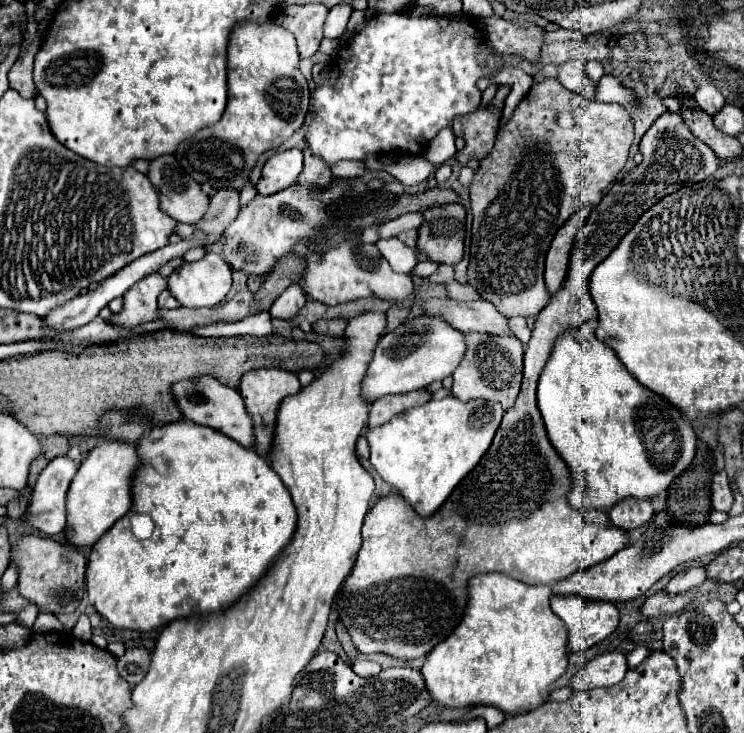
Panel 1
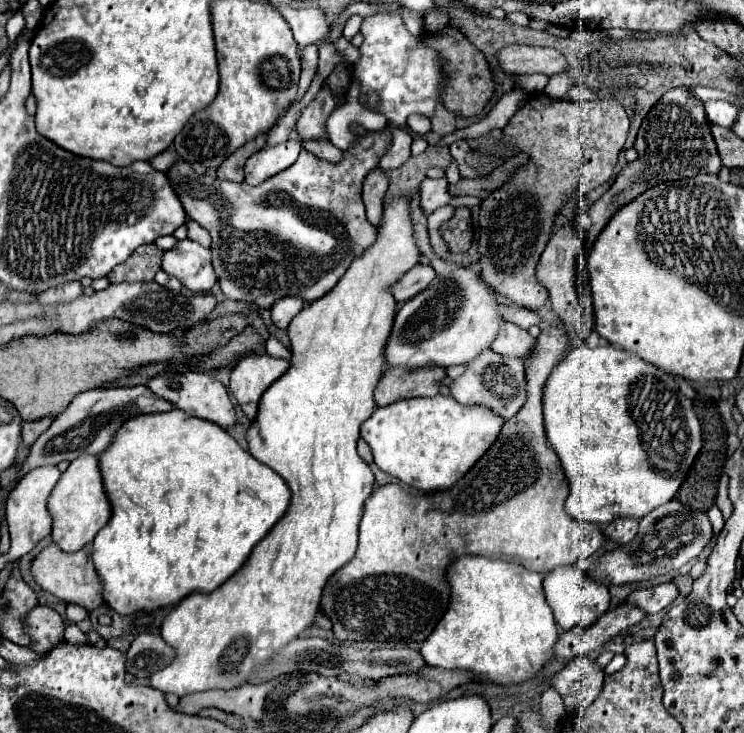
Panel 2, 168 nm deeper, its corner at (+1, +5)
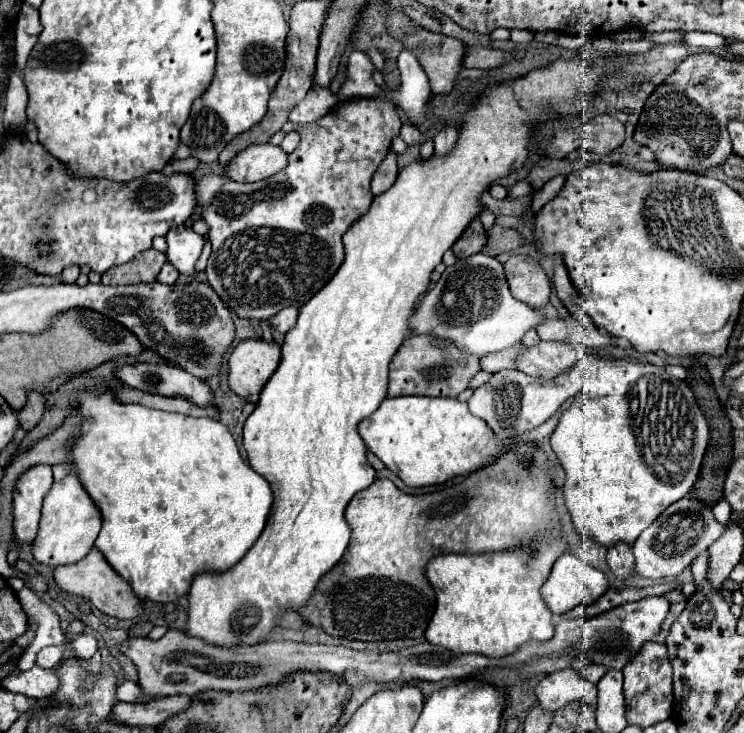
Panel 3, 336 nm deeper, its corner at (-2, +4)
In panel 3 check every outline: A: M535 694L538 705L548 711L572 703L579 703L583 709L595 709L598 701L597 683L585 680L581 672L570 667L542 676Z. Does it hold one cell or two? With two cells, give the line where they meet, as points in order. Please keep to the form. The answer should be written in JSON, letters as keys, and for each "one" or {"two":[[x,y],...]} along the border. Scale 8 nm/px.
{"A":"one"}

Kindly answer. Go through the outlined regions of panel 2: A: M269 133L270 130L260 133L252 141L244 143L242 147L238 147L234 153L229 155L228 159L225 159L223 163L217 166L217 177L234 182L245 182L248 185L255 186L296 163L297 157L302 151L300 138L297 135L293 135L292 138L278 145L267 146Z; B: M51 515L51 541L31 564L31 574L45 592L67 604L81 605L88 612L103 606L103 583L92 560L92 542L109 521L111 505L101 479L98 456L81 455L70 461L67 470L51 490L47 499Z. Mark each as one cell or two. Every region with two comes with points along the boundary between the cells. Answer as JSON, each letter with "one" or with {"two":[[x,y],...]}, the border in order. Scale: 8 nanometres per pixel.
{"A":{"two":[[266,146],[256,150],[245,161],[243,166],[244,181]]},"B":{"two":[[52,543],[67,552],[75,552],[85,544],[91,544]]}}

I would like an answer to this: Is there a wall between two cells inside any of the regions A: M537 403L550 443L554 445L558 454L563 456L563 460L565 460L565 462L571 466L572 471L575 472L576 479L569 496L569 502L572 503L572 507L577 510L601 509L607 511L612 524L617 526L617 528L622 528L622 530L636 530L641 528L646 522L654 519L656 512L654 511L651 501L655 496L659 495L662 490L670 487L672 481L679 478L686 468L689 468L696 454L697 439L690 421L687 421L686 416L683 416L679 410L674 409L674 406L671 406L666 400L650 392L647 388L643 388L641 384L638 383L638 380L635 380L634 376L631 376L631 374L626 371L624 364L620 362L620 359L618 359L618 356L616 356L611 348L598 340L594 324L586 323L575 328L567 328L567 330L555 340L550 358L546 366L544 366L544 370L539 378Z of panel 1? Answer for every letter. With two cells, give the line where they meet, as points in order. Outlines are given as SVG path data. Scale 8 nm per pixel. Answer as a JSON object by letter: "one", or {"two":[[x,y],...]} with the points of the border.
{"A":{"two":[[651,500],[628,496],[616,501],[607,511]]}}

